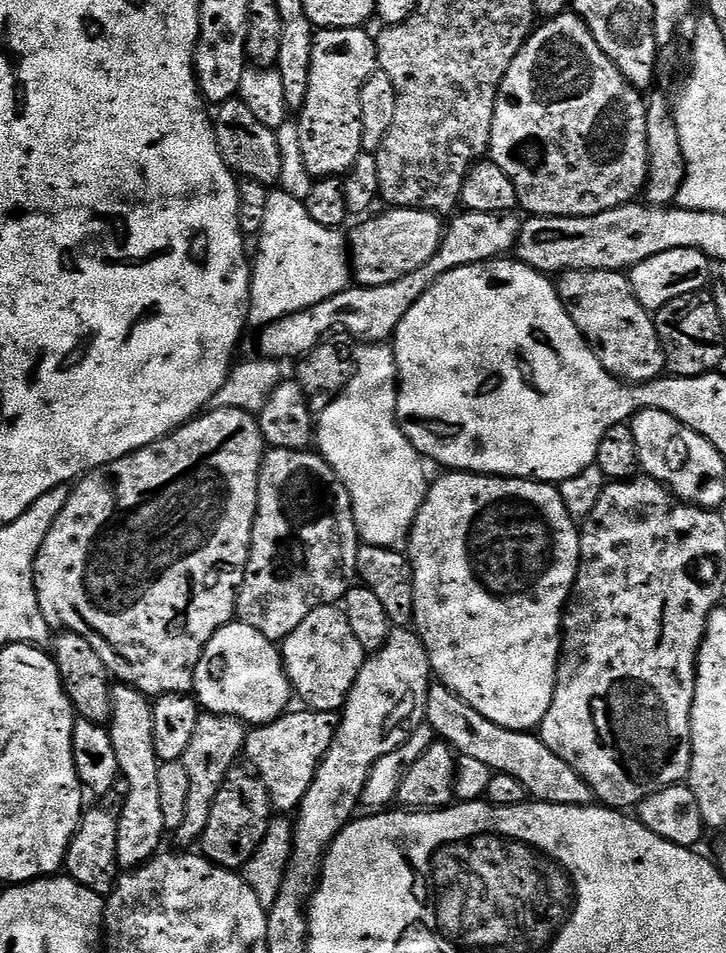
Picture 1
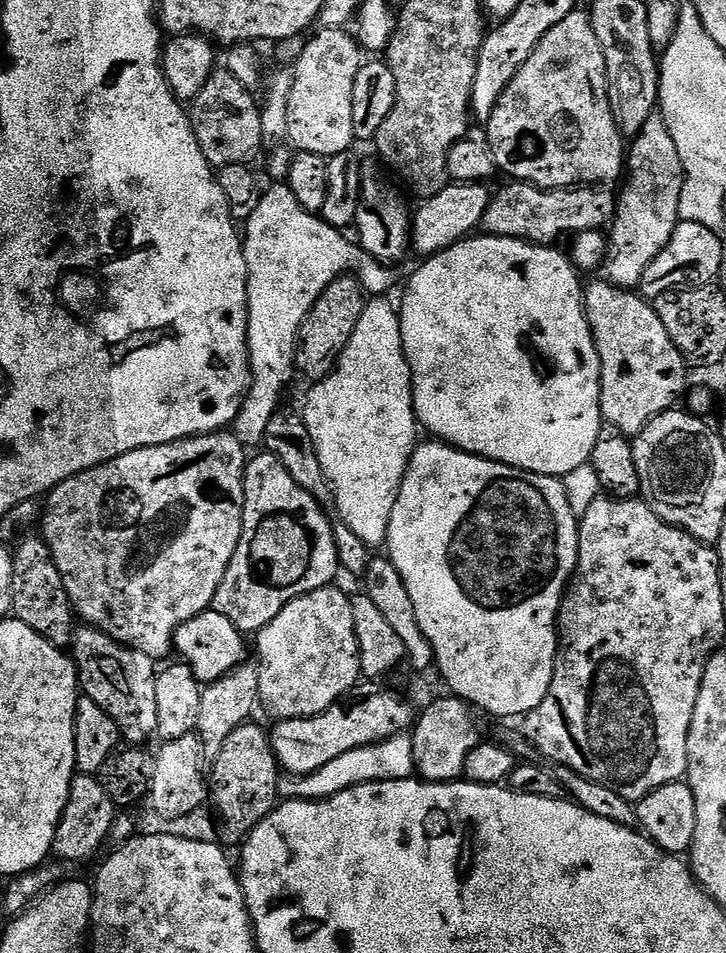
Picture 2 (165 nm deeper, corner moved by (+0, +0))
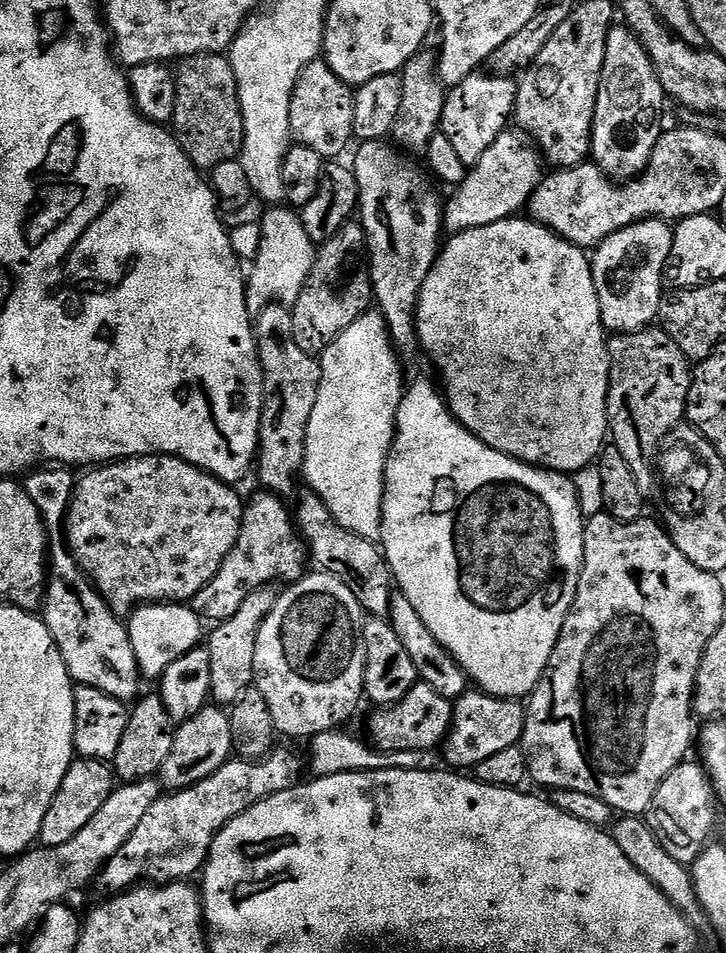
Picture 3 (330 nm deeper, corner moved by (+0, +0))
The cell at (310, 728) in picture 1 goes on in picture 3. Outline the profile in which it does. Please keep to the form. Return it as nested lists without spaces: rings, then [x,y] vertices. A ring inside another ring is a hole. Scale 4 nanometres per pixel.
[[[418,682],[397,704],[380,706],[368,720],[367,739],[382,752],[418,752],[439,749],[452,725],[453,701],[447,700],[434,686]]]

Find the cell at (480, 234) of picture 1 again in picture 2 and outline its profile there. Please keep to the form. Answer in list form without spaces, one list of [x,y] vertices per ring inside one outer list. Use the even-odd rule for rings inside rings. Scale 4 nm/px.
[[[509,183],[509,188],[504,188],[500,193],[493,195],[488,201],[488,209],[482,221],[482,228],[487,235],[501,236],[502,238],[525,240],[527,244],[552,246],[563,236],[574,238],[583,232],[599,232],[607,229],[616,214],[617,197],[612,196],[604,186],[577,186],[575,188],[553,188],[545,190],[536,188],[533,184]]]

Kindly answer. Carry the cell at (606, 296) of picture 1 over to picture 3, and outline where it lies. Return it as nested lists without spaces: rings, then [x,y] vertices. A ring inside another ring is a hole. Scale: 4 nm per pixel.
[[[649,326],[640,332],[613,335],[608,342],[608,356],[612,359],[612,369],[610,370],[610,378],[608,379],[608,430],[610,440],[614,447],[620,451],[622,458],[626,458],[630,470],[634,470],[634,482],[638,482],[638,490],[642,490],[645,494],[648,494],[651,493],[651,488],[654,486],[657,487],[658,484],[658,457],[663,449],[664,439],[675,428],[680,427],[688,411],[688,391],[692,385],[693,369],[690,367],[690,361],[682,354],[682,350],[678,350],[676,343],[659,326]]]

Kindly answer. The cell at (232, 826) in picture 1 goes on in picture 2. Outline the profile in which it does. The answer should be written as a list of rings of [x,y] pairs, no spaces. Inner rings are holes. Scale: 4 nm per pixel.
[[[256,722],[238,726],[238,730],[234,730],[230,738],[226,738],[213,760],[216,761],[210,764],[210,808],[212,804],[213,810],[216,811],[216,832],[220,835],[218,840],[224,846],[240,846],[248,839],[254,826],[258,826],[258,822],[262,822],[262,818],[269,816],[272,809],[277,807],[282,772],[276,763],[276,756],[272,753],[269,733],[265,729],[263,732]]]

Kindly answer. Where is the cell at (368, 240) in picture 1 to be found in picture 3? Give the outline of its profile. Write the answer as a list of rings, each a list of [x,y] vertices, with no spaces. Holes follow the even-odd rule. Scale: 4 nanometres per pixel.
[[[505,130],[482,154],[477,164],[471,165],[464,181],[455,185],[452,197],[447,197],[442,208],[442,228],[445,233],[465,232],[478,226],[513,219],[523,213],[528,199],[534,194],[542,179],[542,157],[530,143],[529,137],[516,130]]]

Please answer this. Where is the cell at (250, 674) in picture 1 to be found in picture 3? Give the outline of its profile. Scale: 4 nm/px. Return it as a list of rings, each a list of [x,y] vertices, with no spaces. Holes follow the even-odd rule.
[[[148,602],[127,617],[126,627],[141,677],[159,678],[182,654],[201,647],[205,625],[191,607],[180,602]],[[204,627],[204,628],[203,628]],[[204,632],[204,633],[203,633]],[[200,635],[201,640],[200,640]]]

